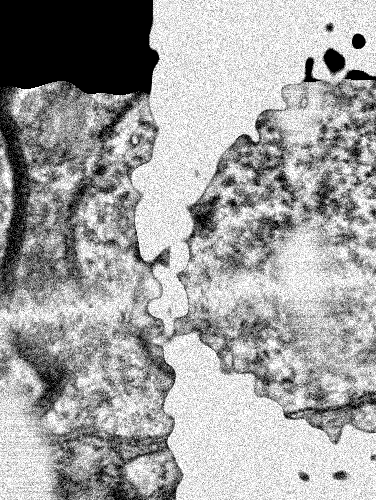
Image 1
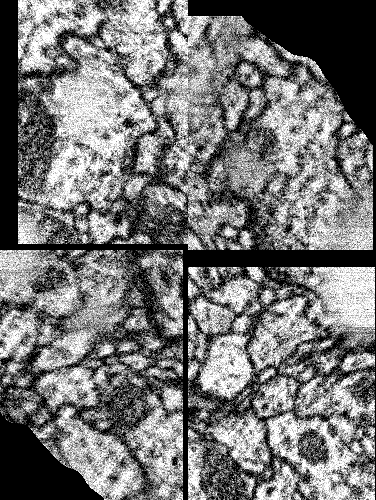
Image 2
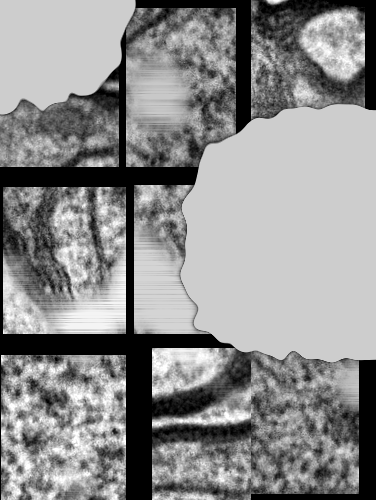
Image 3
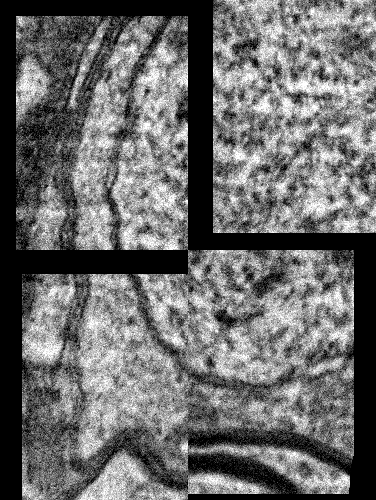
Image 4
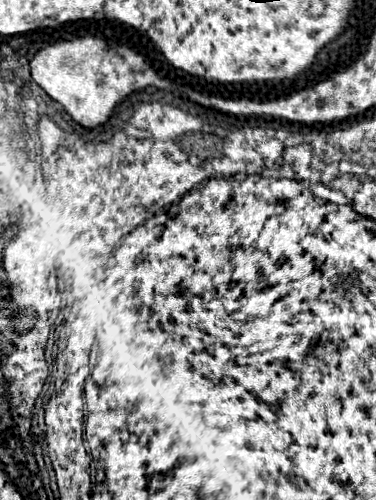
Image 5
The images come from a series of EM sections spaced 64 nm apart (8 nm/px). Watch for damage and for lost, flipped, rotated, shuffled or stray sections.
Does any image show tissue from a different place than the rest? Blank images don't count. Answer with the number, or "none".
2

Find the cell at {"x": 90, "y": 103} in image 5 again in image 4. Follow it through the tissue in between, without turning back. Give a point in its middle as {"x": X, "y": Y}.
{"x": 121, "y": 499}

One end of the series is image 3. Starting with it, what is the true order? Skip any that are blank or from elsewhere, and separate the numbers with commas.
3, 5, 4, 1

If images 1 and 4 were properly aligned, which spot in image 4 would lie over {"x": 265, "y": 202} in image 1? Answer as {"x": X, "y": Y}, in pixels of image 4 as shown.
{"x": 330, "y": 168}

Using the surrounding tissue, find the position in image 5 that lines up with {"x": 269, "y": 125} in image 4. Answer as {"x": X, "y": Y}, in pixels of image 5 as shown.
{"x": 213, "y": 417}

